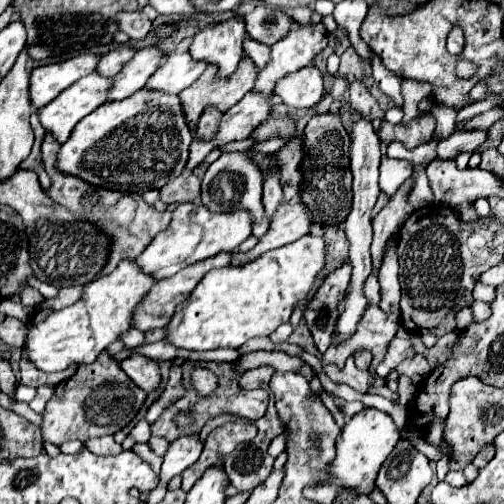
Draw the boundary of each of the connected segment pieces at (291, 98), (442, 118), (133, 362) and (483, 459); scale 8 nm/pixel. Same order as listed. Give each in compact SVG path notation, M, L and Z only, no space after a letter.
M309 64L281 78L281 82L277 82L275 94L291 108L309 108L321 100L323 88L323 72Z
M436 103L431 108L431 114L436 119L435 134L441 140L448 138L456 130L455 119L458 112L455 108Z
M131 354L129 358L125 358L121 364L123 372L145 392L151 392L159 386L161 376L159 376L159 366L155 360L141 356L141 354Z
M492 444L485 446L474 458L472 464L478 469L483 468L495 455L495 447Z

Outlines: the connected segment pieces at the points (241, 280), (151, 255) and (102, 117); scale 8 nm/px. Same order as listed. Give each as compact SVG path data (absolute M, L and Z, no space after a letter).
M305 234L293 244L269 250L247 264L229 264L203 276L189 298L177 306L167 340L187 350L239 348L251 338L263 338L289 322L295 306L305 300L317 274L325 268L325 240Z
M179 204L173 212L173 220L167 230L163 230L149 246L147 250L137 258L137 264L145 274L155 276L157 280L169 278L171 274L179 272L181 268L211 258L223 250L231 252L237 250L241 242L245 242L251 236L251 222L249 210L235 210L233 214L213 214L205 210L201 204Z
M139 90L121 102L105 102L89 118L83 118L71 138L61 146L57 168L85 182L125 194L161 188L185 170L193 132L185 122L177 94Z

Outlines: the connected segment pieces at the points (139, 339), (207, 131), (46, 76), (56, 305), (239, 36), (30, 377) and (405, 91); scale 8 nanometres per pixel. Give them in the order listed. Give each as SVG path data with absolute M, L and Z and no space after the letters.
M131 328L129 332L125 332L125 336L121 340L125 342L127 348L133 348L133 344L143 344L145 342L145 334L137 328Z
M209 106L209 110L205 110L205 114L201 114L197 128L195 128L195 138L201 138L205 142L209 142L209 138L213 134L217 134L217 126L219 120L223 118L223 114L219 110L213 110L213 106Z
M81 54L75 58L69 58L65 62L39 66L31 72L31 104L35 108L47 106L57 94L61 94L65 88L75 84L79 78L91 74L97 70L99 56L95 54Z
M83 284L83 286L73 286L73 288L61 288L57 298L53 298L53 300L43 300L37 308L51 306L53 310L59 310L59 308L71 306L71 304L75 304L75 302L79 302L79 300L81 300L81 294L83 294L85 286L87 286L87 284Z
M237 16L209 24L195 34L191 42L191 56L195 60L205 60L219 66L219 76L229 76L235 72L241 60L241 46L245 38L245 22Z
M25 350L21 354L21 384L25 386L57 386L63 380L69 380L77 366L69 366L69 370L61 370L57 374L41 374L41 370L35 370L33 362L29 362L29 358L25 358Z
M405 78L401 84L401 94L403 94L403 112L405 112L403 124L409 124L413 118L417 118L417 104L433 94L433 84Z

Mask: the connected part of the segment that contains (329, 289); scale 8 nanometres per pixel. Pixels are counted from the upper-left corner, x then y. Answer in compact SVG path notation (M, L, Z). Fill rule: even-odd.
M349 264L331 272L317 290L315 298L305 308L305 322L315 338L319 352L325 352L331 344L331 332L337 320L337 304L345 294L349 278L351 278Z

